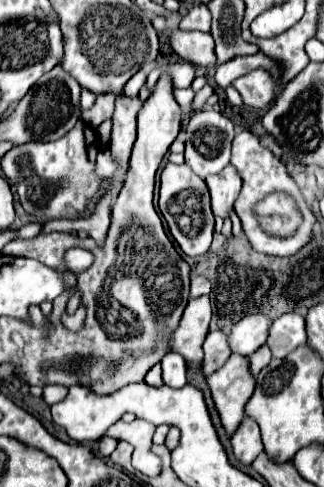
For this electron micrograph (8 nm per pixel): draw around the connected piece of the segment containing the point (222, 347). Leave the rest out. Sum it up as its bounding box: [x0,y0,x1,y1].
[202,331,230,377]

